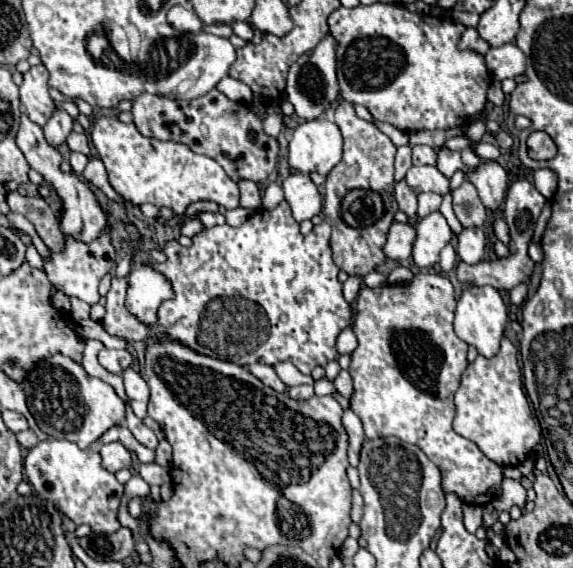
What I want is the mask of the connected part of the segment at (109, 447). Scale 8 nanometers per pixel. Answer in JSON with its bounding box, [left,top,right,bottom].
[100,442,132,474]

